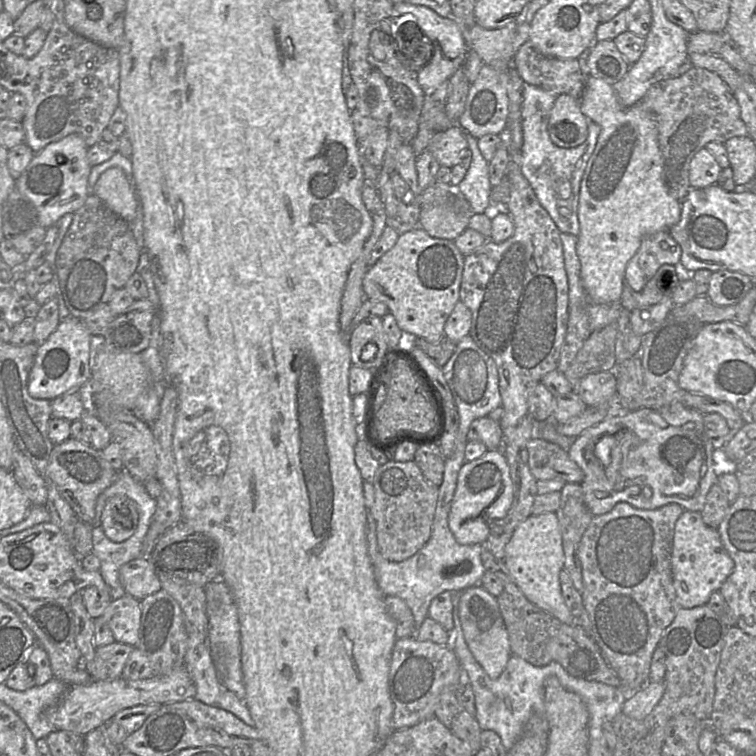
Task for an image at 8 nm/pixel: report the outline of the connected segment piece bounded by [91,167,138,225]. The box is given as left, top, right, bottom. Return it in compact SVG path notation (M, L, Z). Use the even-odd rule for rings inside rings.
M119 167L104 171L91 189L106 206L130 225L137 217L138 199L135 189Z

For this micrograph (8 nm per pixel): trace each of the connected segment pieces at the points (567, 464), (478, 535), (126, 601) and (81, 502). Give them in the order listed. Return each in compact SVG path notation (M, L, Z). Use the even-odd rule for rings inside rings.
M535 435L528 444L528 464L531 473L539 480L563 480L581 484L582 469L569 457L568 451Z
M502 449L488 450L482 457L464 462L448 516L449 528L461 545L482 544L491 533L491 524L503 519L514 500L510 468Z
M128 594L113 597L100 617L108 624L117 642L137 646L141 625L141 603L138 599Z
M72 437L54 445L46 474L56 484L78 518L86 524L92 525L94 525L98 496L117 478L117 470L113 469L102 457L101 450L93 448L92 445L85 445Z

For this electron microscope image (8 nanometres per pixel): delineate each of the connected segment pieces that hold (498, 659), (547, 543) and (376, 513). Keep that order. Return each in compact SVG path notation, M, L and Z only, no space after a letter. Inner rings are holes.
M474 585L461 592L458 609L462 631L470 652L487 675L491 679L497 679L512 655L497 597L481 585Z
M556 512L531 515L520 523L505 547L504 563L524 596L540 609L548 612L565 624L576 624L576 619L567 608L559 575L564 569L562 535Z
M389 460L380 465L373 483L375 500L369 509L376 521L376 537L384 558L400 562L413 556L429 540L439 487L430 483L414 461Z

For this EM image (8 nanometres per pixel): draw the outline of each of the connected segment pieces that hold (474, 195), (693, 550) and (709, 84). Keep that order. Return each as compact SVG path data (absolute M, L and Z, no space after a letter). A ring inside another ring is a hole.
M462 129L468 142L468 149L472 153L472 160L464 179L456 190L467 200L474 214L485 213L490 219L494 216L487 211L490 206L492 186L489 176L489 162L483 157L478 148L478 139Z
M684 511L678 518L671 556L673 586L681 608L706 605L713 592L719 592L734 570L734 561L725 550L717 529L708 527L700 512Z
M693 66L691 69L689 69L687 72L683 73L680 76L661 80L653 84L649 88L649 90L645 93L645 95L642 97L640 103L644 108L646 108L651 113L653 113L653 115L655 116L658 122L658 131L659 131L658 142L659 142L660 150L663 155L663 181L669 195L680 202L682 202L687 197L691 189L693 189L689 182L690 162L699 150L704 148L705 145L709 142L725 143L730 138L749 135L746 124L741 118L740 106L737 100L735 99L734 95L732 94L731 90L729 89L728 85L716 73L709 71L705 68L699 68Z

